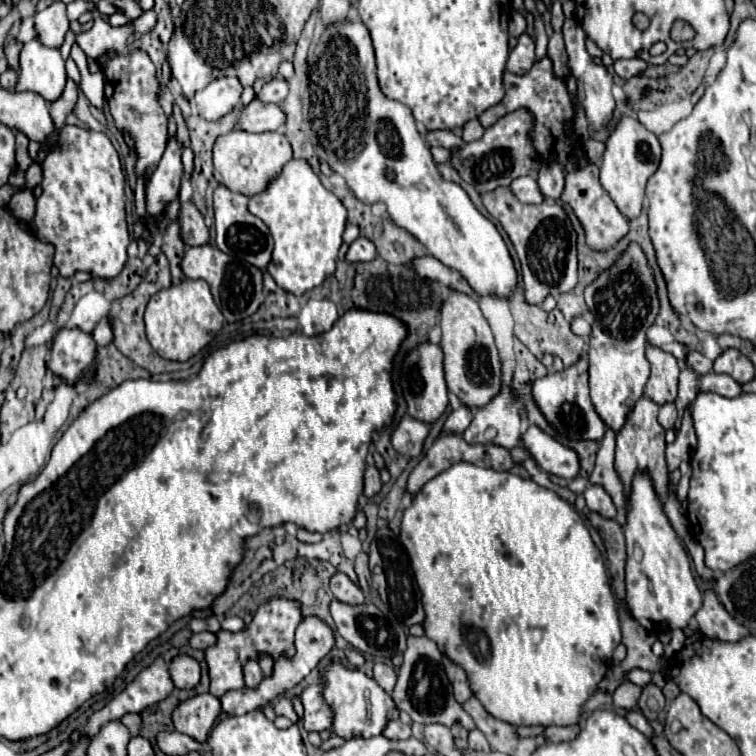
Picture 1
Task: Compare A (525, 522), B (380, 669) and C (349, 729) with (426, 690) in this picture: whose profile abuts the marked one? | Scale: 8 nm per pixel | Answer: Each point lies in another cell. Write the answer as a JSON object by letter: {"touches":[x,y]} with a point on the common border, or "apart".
{"A":{"touches":[436,644]},"B":{"touches":[395,683]},"C":{"touches":[395,705]}}

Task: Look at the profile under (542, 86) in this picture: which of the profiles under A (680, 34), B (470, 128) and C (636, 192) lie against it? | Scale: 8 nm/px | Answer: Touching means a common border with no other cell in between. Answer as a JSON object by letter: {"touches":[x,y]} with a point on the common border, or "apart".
{"A":"apart","B":{"touches":[480,123]},"C":{"touches":[610,196]}}

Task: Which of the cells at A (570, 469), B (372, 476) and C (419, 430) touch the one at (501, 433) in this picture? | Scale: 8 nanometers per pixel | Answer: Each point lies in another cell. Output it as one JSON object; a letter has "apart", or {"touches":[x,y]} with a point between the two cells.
{"A":{"touches":[521,434]},"B":"apart","C":"apart"}

